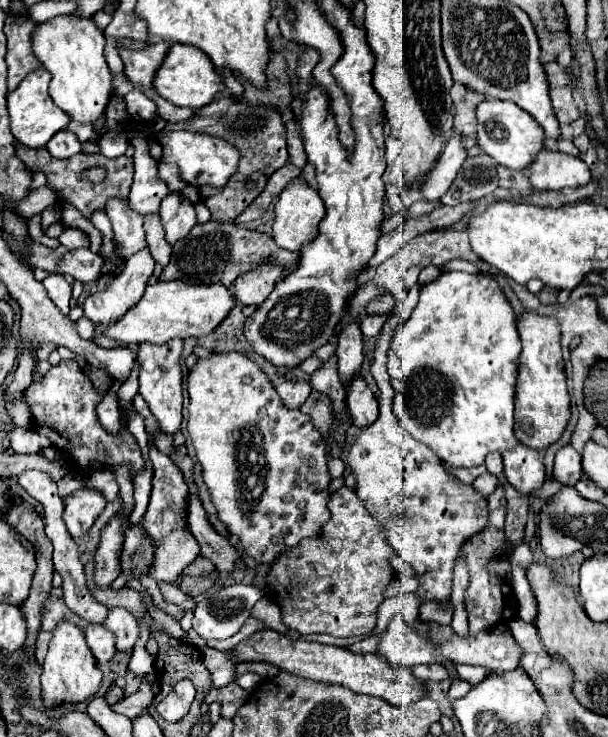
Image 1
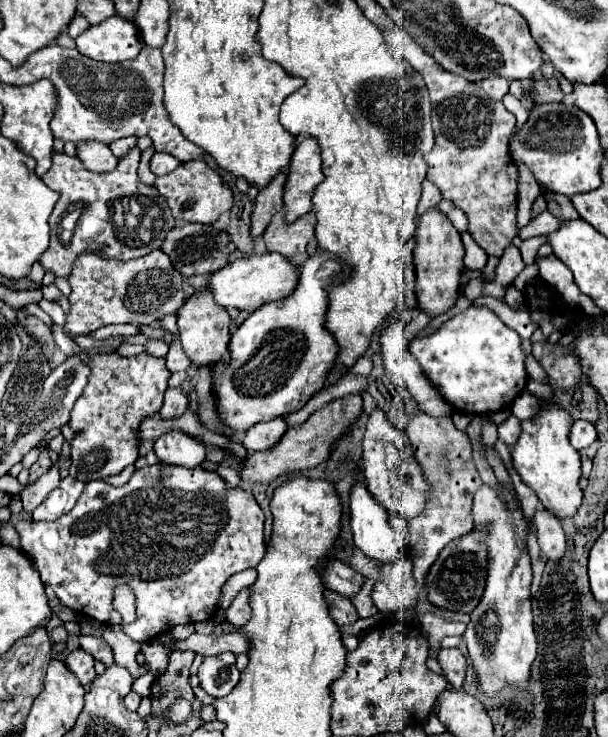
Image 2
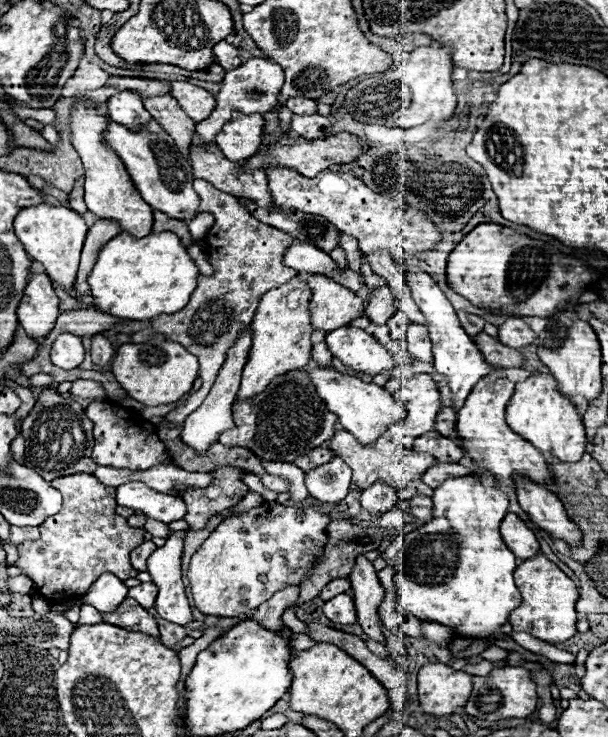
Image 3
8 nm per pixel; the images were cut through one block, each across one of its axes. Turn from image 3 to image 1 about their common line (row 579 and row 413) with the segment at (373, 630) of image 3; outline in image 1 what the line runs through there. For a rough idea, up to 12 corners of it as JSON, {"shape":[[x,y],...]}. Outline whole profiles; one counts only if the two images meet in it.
{"shape":[[360,374],[348,386],[352,424],[366,428],[378,418],[378,402]]}

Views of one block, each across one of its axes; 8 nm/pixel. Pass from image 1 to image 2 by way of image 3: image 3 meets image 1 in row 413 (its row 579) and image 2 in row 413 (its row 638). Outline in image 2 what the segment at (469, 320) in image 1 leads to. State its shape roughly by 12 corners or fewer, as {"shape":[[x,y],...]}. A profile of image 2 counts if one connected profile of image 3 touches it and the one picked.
{"shape":[[470,306],[410,342],[456,410],[498,412],[528,382],[520,336]]}

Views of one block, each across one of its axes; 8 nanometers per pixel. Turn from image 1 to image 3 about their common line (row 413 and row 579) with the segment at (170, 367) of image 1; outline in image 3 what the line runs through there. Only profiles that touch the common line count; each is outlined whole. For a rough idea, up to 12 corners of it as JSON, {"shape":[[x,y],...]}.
{"shape":[[186,530],[148,558],[158,586],[154,608],[180,626],[192,622],[180,570]]}

